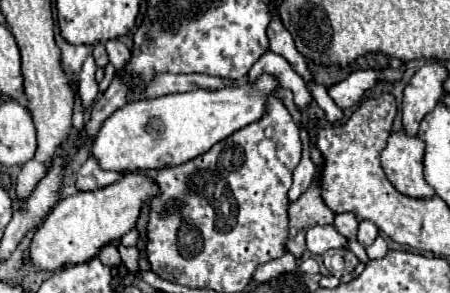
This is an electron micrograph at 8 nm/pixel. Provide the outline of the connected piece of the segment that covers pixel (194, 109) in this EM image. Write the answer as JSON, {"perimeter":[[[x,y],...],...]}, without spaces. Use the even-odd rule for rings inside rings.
{"perimeter":[[[263,74],[255,82],[255,86],[245,82],[237,88],[221,88],[215,92],[197,88],[193,92],[183,92],[183,94],[133,100],[123,108],[115,110],[103,122],[99,134],[93,140],[91,154],[103,170],[115,170],[115,172],[179,166],[199,154],[205,154],[213,144],[225,140],[235,130],[251,122],[257,122],[263,116],[267,96],[273,94],[275,86],[277,86],[275,78]],[[149,118],[157,118],[161,122],[155,140],[151,138],[149,132],[145,132],[145,124],[149,122]]]}

